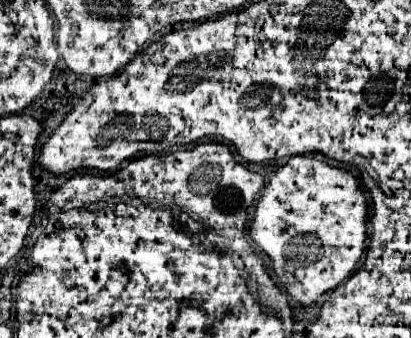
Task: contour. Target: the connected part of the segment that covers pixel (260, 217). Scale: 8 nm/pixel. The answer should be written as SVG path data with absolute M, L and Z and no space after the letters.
M293 156L273 174L269 184L263 188L249 224L249 236L269 256L273 270L285 286L287 294L295 296L295 302L307 308L321 294L333 290L353 274L359 258L365 252L365 216L365 196L353 174L341 168L333 168L311 156Z

